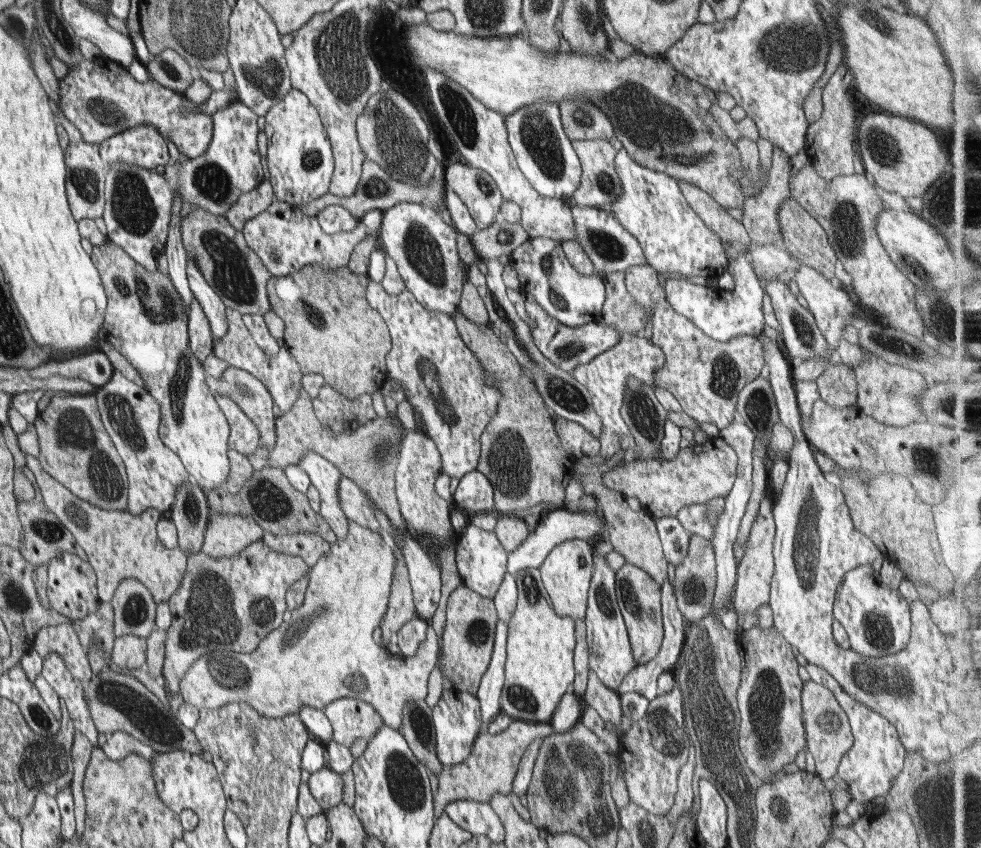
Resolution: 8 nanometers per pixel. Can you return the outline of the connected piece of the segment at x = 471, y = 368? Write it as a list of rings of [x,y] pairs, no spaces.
[[[370,278],[366,286],[365,297],[369,305],[381,314],[391,334],[391,349],[386,355],[387,375],[401,384],[405,390],[405,399],[415,412],[419,412],[423,432],[436,443],[441,454],[443,471],[451,478],[460,480],[478,466],[481,434],[488,421],[497,413],[497,402],[501,397],[499,386],[496,380],[487,382],[482,365],[462,340],[452,316],[437,310],[426,310],[406,288],[400,294],[388,294],[380,282]]]

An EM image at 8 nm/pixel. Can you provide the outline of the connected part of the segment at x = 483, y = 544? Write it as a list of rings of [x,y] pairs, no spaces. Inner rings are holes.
[[[469,523],[456,537],[456,566],[460,578],[462,578],[462,585],[484,598],[493,600],[496,592],[500,589],[500,584],[507,572],[508,555],[509,553],[501,545],[494,531],[482,530]]]

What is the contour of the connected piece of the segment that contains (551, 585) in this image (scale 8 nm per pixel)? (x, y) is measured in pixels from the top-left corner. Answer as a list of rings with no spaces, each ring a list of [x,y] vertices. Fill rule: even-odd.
[[[582,539],[566,540],[555,546],[544,563],[540,564],[540,578],[550,598],[554,612],[561,617],[570,617],[572,622],[585,620],[588,589],[592,579],[593,548],[589,541]]]

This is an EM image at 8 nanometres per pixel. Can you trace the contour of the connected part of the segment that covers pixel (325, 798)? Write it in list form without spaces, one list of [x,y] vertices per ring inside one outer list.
[[[328,766],[312,773],[307,785],[316,802],[320,803],[322,813],[343,802],[343,780],[341,773],[334,772]]]

